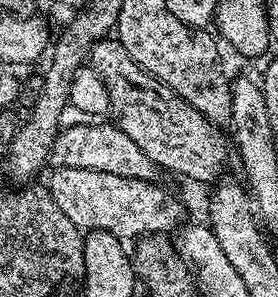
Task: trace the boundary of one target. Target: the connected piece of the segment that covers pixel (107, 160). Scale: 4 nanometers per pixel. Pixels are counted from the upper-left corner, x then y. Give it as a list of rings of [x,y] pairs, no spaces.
[[[83,120],[80,126],[64,125],[55,137],[55,143],[51,149],[49,159],[52,167],[58,168],[89,168],[97,172],[113,172],[113,176],[125,176],[126,178],[140,178],[146,182],[152,181],[157,174],[154,162],[121,132],[118,126],[108,124],[103,120]]]

